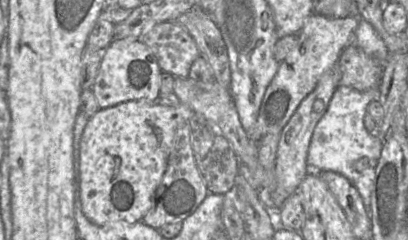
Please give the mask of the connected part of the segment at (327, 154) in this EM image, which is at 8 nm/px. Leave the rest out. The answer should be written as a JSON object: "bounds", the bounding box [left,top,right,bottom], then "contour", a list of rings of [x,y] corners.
{"bounds":[307,86,383,217],"contour":[[[339,86],[313,131],[307,155],[307,164],[314,172],[333,171],[346,177],[358,190],[370,217],[371,193],[383,143],[366,130],[364,116],[369,103],[377,100],[378,97],[379,88],[360,92],[346,86]]]}

